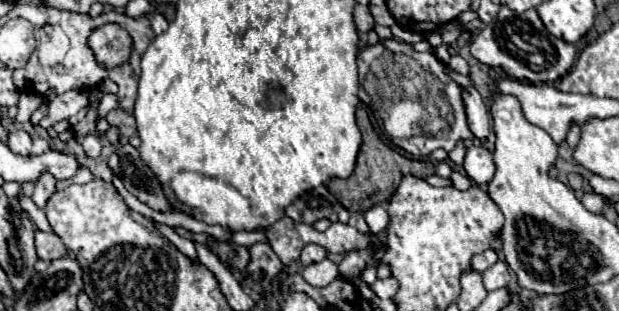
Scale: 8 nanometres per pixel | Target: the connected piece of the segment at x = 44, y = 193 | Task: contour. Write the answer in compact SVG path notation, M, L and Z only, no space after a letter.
M45 173L37 183L35 183L35 193L33 193L33 201L35 201L35 205L39 207L39 209L43 209L45 205L47 205L47 199L55 193L55 185L57 185L57 181L49 175L49 173Z

